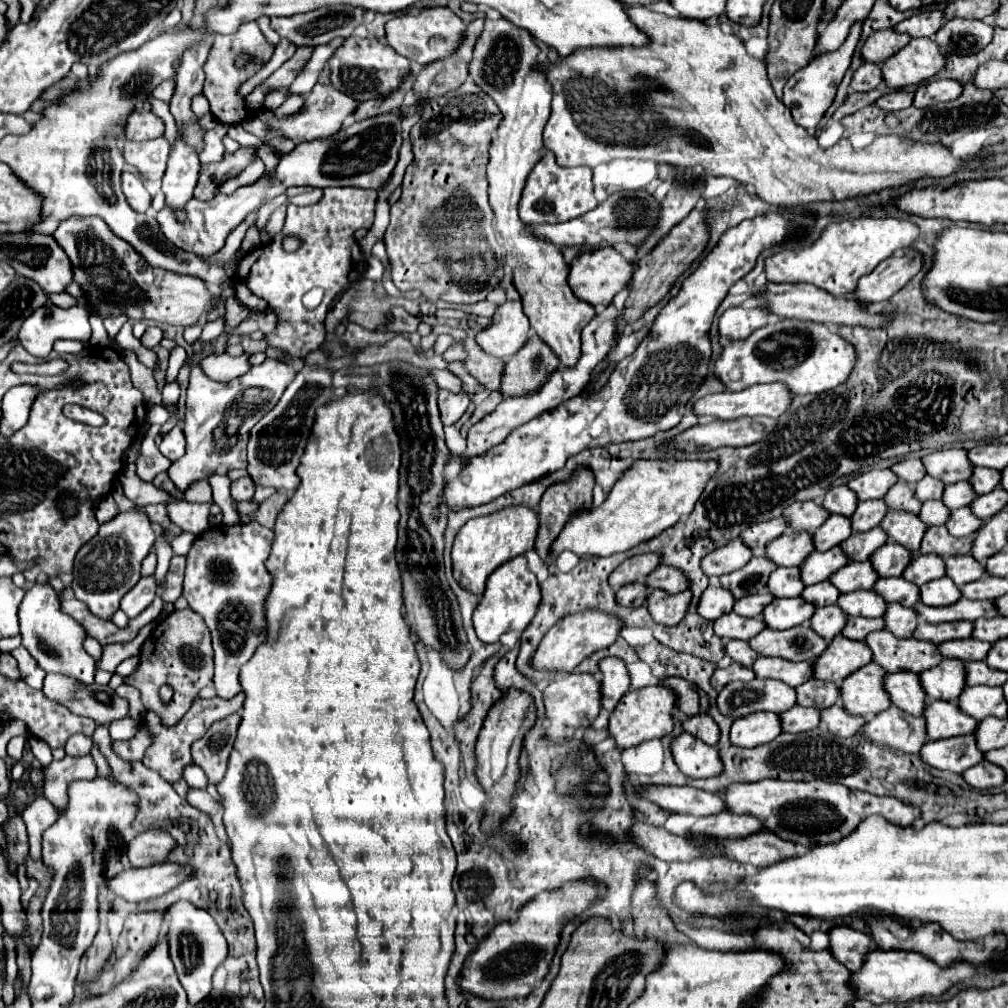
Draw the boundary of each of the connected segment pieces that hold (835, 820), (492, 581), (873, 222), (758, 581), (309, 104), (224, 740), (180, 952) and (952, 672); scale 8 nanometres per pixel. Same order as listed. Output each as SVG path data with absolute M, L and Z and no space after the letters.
M759 780L753 784L731 784L725 794L725 804L737 814L749 812L757 816L767 830L775 832L783 840L793 840L799 846L799 852L841 840L871 814L881 814L891 824L903 826L911 826L913 822L921 820L921 810L913 804L891 796L873 796L863 790L851 790L843 784L831 784L823 780Z
M517 556L501 564L487 578L487 588L483 592L483 598L473 612L473 626L479 640L485 644L493 644L493 642L499 642L499 638L505 632L511 632L511 630L523 632L527 624L533 620L539 602L541 602L541 590L539 590L535 574L527 566L525 556Z
M853 218L827 224L819 238L801 248L785 248L767 256L767 280L781 282L807 282L827 290L833 296L854 299L857 280L875 270L875 266L897 250L907 250L919 238L919 226L899 218Z
M759 556L759 558L751 558L749 564L745 564L743 568L721 576L719 582L723 588L731 590L735 598L743 598L749 594L765 592L767 578L775 568L777 566L771 560L767 560L767 556Z
M315 84L315 88L305 96L305 104L301 106L301 110L289 118L283 120L269 120L271 124L271 136L275 136L277 132L281 132L283 136L301 142L301 140L315 140L315 138L327 138L339 132L339 128L343 126L345 118L353 116L357 110L359 102L339 90L335 90L331 84Z
M231 714L225 720L215 722L209 728L207 736L195 742L195 748L191 750L193 762L205 770L209 784L217 784L223 780L225 770L227 770L229 752L233 748L239 724L241 724L241 716Z
M177 902L175 906L171 906L171 916L173 916L173 920L171 920L171 926L167 932L169 946L171 946L171 960L175 964L179 982L187 992L189 1004L195 1006L205 996L209 996L211 976L213 976L215 968L227 958L227 942L225 942L223 934L219 932L219 926L215 924L215 920L207 912L195 908L187 902Z
M945 658L939 666L921 672L919 674L923 690L927 692L929 698L933 700L949 700L957 702L961 692L965 690L965 678L967 678L967 668L963 660L957 658Z

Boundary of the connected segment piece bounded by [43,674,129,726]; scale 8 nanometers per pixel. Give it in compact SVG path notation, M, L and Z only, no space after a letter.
M47 674L43 682L43 692L67 706L77 716L93 718L97 724L109 726L113 720L129 716L129 702L115 694L109 686L99 684L75 684L63 674Z

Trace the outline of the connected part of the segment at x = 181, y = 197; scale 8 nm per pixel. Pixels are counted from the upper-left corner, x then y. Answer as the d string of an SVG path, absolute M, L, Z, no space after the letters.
M177 138L175 148L169 154L161 190L165 194L165 204L175 212L179 222L187 218L185 204L193 198L193 188L199 178L199 166L201 162L195 150Z

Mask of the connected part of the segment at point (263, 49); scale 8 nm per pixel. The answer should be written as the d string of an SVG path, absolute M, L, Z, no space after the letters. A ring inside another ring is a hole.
M245 22L239 26L237 32L223 36L223 34L215 34L215 42L211 48L211 56L207 58L207 64L203 66L205 70L205 86L203 86L203 94L209 100L211 106L211 114L215 116L215 120L219 120L221 124L227 126L235 126L235 124L243 124L249 116L249 104L247 98L241 96L239 88L251 78L255 76L273 56L273 44L267 42L267 38L263 36L263 32L259 30L257 22ZM239 56L249 56L247 64L243 64L241 68L235 64L235 60Z

